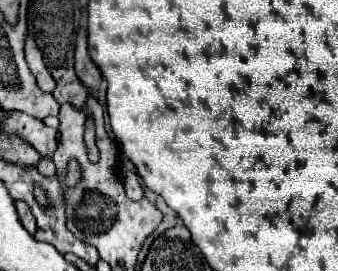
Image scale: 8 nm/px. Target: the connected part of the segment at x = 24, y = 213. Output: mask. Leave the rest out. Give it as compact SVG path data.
M17 202L17 212L19 212L19 218L21 218L23 226L27 226L27 232L33 234L35 232L35 218L33 218L29 206L25 202Z

